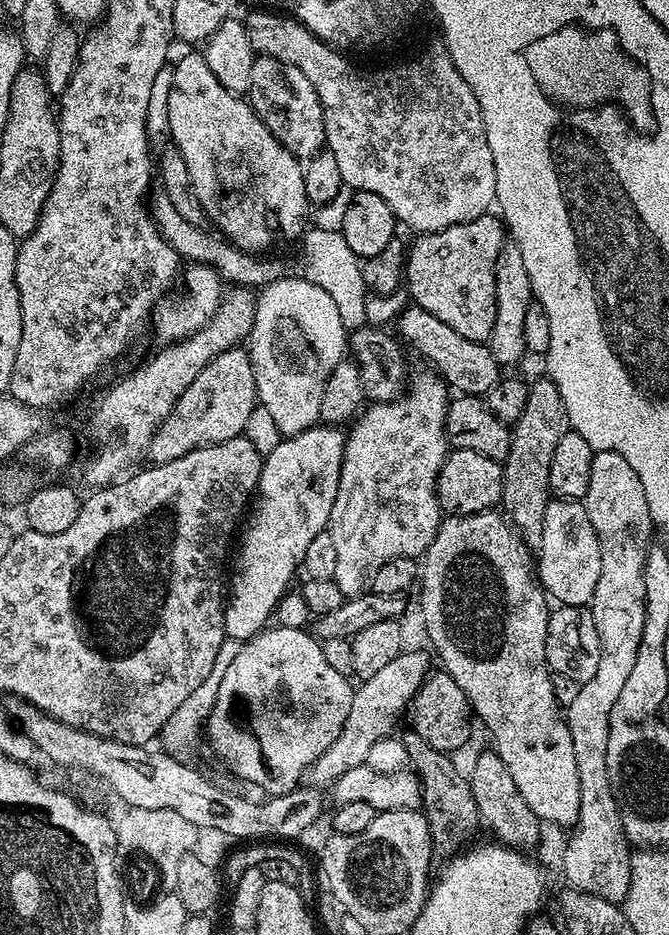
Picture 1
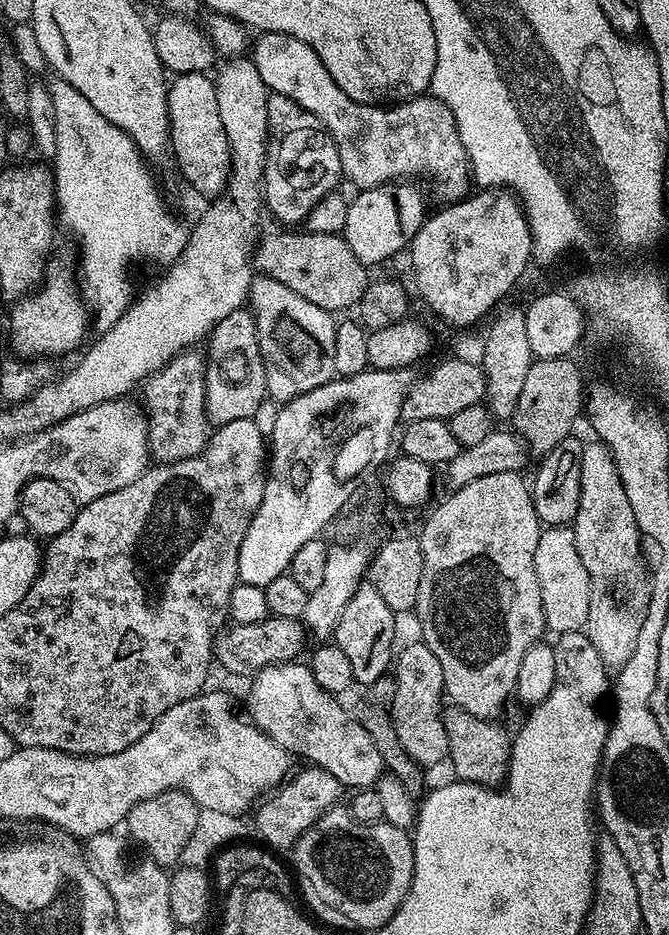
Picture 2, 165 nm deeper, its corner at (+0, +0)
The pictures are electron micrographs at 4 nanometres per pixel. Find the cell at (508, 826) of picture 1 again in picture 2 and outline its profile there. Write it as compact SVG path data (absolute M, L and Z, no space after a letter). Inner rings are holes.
M455 706L443 709L446 738L448 739L448 760L456 771L455 779L466 784L481 784L484 788L499 789L508 778L508 763L512 757L513 737L500 724L495 724L495 719L485 718L483 715L467 712Z

